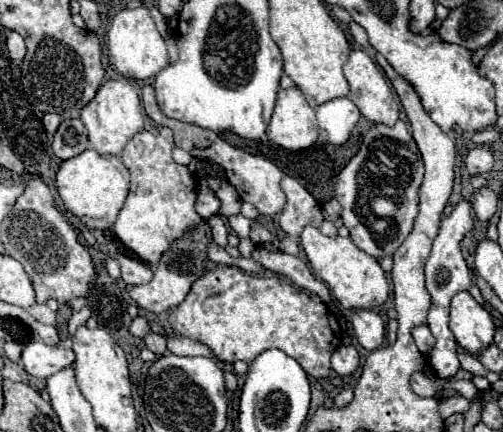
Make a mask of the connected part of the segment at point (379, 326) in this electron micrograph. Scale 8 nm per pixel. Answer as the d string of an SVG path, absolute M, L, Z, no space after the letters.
M356 311L352 317L352 329L356 333L358 343L366 351L374 351L382 347L384 337L386 337L386 327L382 317L376 311Z

